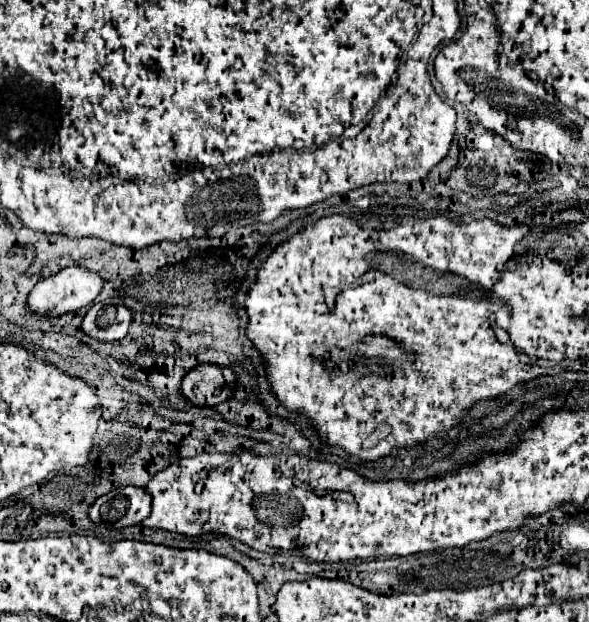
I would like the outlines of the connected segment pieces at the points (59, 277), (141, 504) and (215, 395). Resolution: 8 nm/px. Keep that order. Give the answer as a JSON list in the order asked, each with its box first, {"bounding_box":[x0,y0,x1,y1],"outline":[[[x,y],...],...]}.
[{"bounding_box":[26,267,104,317],"outline":[[[66,267],[60,273],[48,277],[48,279],[40,279],[34,285],[34,289],[30,291],[26,303],[28,303],[28,309],[32,313],[36,313],[36,315],[58,317],[58,315],[72,313],[72,311],[78,311],[78,309],[90,305],[96,299],[96,295],[100,293],[102,283],[104,281],[96,273],[90,273],[88,269],[82,269],[82,267]]]},{"bounding_box":[88,487,150,529],"outline":[[[118,487],[116,491],[98,497],[88,507],[88,517],[96,525],[122,529],[138,525],[150,515],[150,495],[142,487]]]},{"bounding_box":[180,363,234,407],"outline":[[[202,363],[182,379],[180,395],[196,407],[214,407],[232,397],[234,381],[232,369]]]}]

